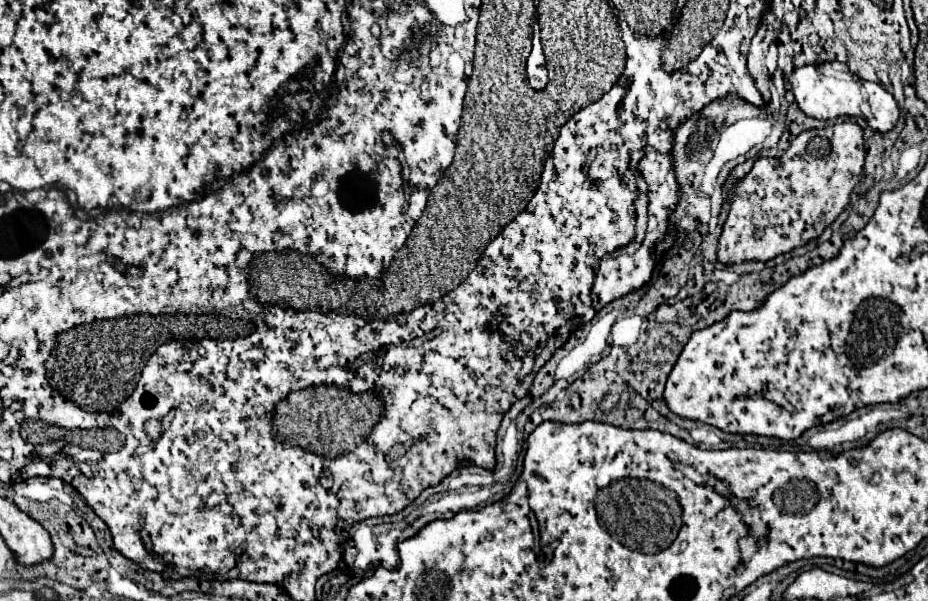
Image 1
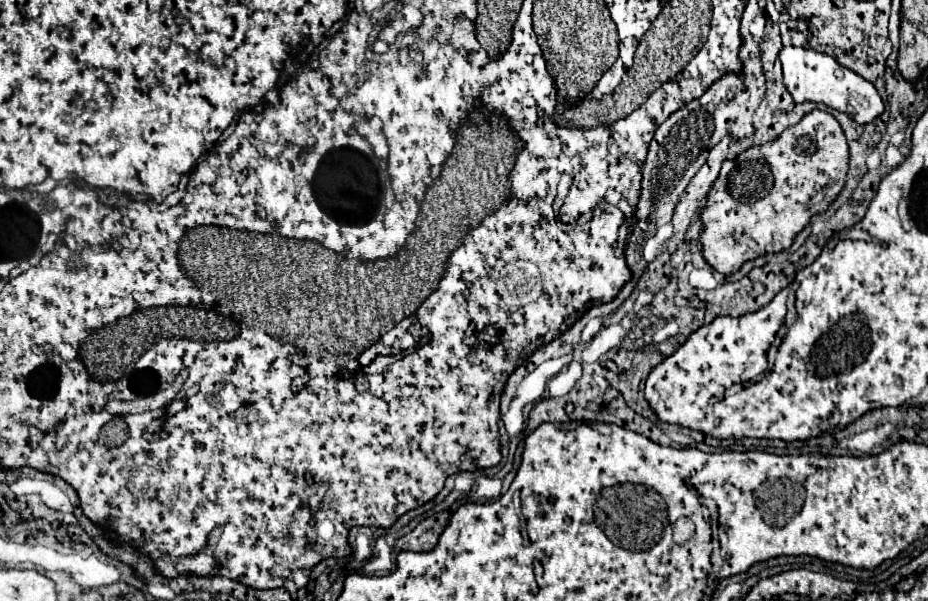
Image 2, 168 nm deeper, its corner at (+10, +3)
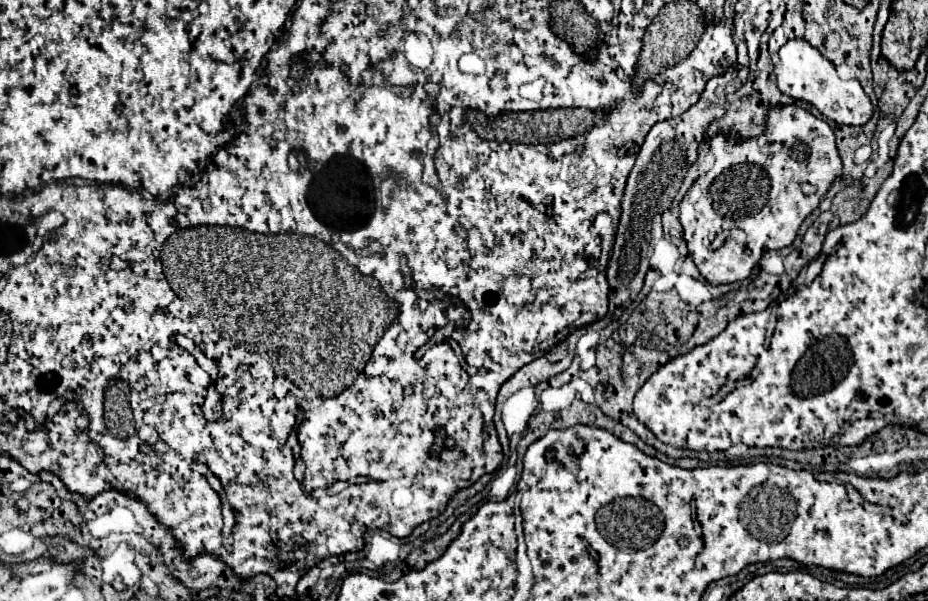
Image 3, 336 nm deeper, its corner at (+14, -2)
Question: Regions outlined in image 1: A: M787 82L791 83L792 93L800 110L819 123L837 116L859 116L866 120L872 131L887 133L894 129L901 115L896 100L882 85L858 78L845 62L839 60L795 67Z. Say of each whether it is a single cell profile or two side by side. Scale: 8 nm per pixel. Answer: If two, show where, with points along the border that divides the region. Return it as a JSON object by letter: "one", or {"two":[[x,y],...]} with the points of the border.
{"A":"one"}

